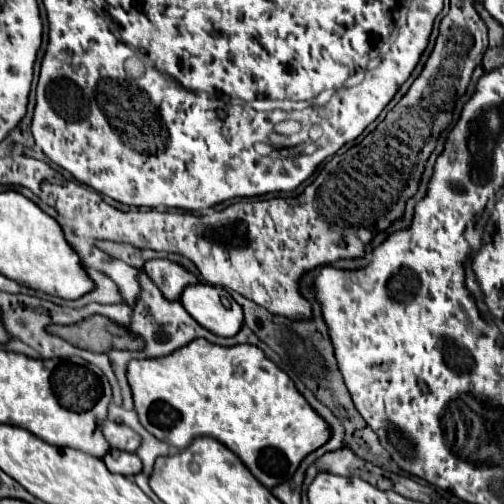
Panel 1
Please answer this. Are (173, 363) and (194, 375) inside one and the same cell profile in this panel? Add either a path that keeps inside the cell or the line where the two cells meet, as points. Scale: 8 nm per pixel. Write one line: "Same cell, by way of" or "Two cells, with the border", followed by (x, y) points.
Same cell, by way of (183, 373)

